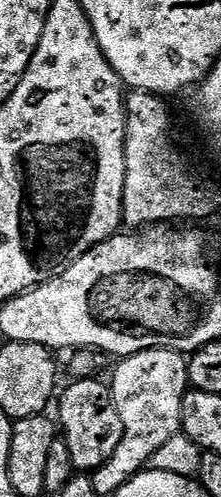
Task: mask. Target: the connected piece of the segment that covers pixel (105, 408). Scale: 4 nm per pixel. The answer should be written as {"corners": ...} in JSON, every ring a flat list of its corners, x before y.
{"corners":[[96,377,70,381,70,386,60,391,61,418,59,430,71,452,73,469,77,472,92,472,100,468,115,452,123,436,121,412,113,399,112,389]]}

